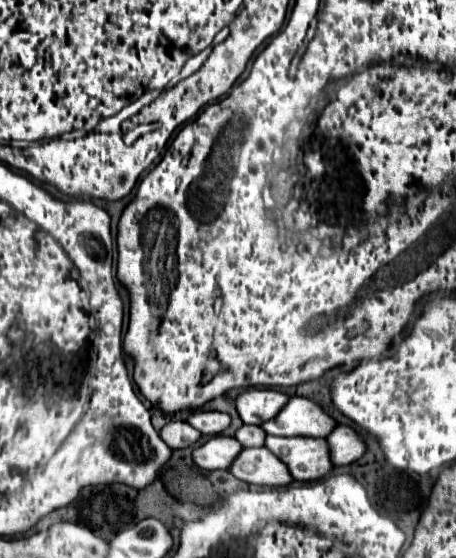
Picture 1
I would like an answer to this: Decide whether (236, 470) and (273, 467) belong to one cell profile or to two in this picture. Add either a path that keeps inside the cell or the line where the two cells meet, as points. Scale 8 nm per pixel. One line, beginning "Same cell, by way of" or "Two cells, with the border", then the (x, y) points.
Same cell, by way of (255, 476)

